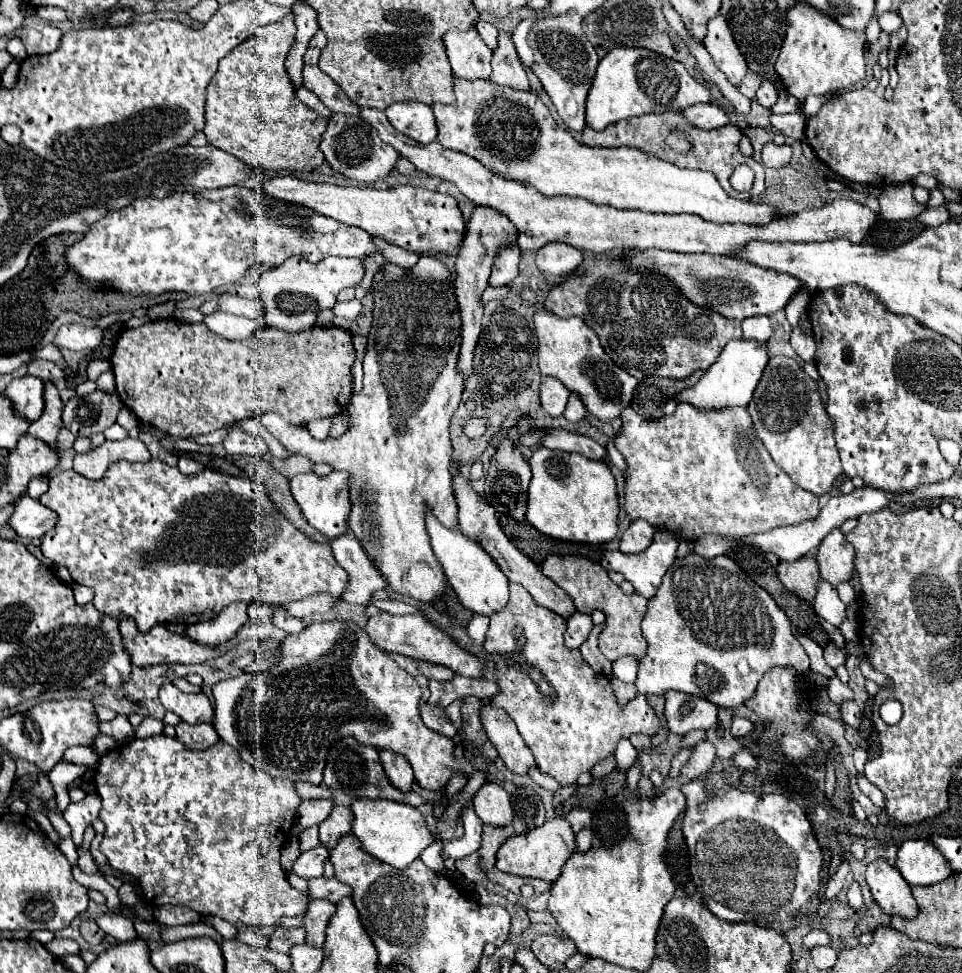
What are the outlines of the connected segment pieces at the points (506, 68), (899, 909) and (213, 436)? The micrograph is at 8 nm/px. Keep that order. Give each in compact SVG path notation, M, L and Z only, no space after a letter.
M499 29L497 37L497 49L493 49L493 59L491 59L491 81L497 85L509 85L513 89L527 91L529 89L529 79L527 73L511 47L511 33L505 29Z
M877 859L869 863L865 877L873 899L879 903L885 915L915 919L919 909L911 895L911 887L905 879L901 879L901 873L895 867L891 867L885 859Z
M217 429L217 431L213 431L213 433L195 435L195 437L187 437L187 439L195 441L195 443L199 443L199 445L217 445L217 443L221 443L221 441L225 439L225 435L227 435L225 429Z

